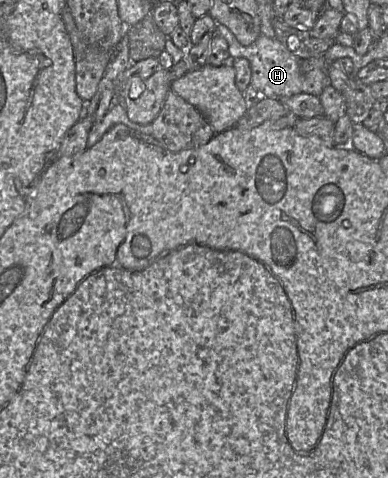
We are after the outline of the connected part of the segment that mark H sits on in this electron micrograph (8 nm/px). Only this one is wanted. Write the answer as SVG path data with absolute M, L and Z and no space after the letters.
M223 24L216 25L216 32L226 40L231 59L245 58L248 60L251 68L250 84L263 97L279 100L302 93L311 94L320 98L324 108L324 116L334 124L346 114L345 98L330 85L327 71L314 69L303 74L299 68L300 58L289 52L275 37L260 34L251 45L244 46L237 40L230 29Z

